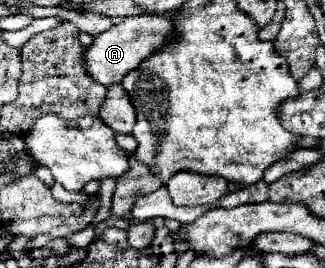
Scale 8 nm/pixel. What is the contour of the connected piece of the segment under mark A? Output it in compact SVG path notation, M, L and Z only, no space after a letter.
M129 16L121 24L93 38L93 44L83 52L83 68L95 82L103 86L119 84L131 68L137 68L143 58L147 58L151 52L157 52L157 48L161 48L171 36L173 22L165 16Z

